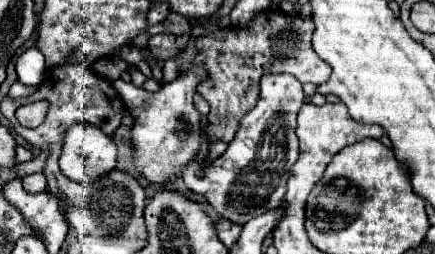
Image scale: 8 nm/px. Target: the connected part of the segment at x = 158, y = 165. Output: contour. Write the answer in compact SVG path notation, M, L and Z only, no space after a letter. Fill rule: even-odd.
M200 66L180 74L174 82L162 84L158 92L146 92L144 88L134 86L132 82L116 80L112 86L118 96L124 100L126 108L134 118L132 126L132 148L134 148L134 168L140 176L144 176L150 184L174 184L182 170L194 160L202 142L200 128L200 112L192 104L192 96L196 92L196 84L204 80L204 72Z

